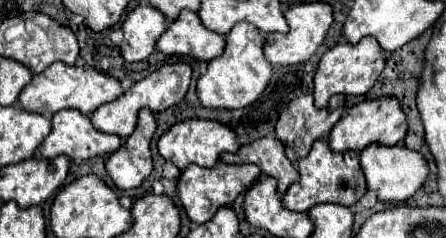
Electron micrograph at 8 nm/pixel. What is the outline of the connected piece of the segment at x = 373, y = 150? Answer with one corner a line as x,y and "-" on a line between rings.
374,142
360,152
360,164
362,164
364,176
368,180
368,190
376,190
378,198
384,202
408,200
410,196
416,194
416,190
422,188
422,184
430,176
430,168
428,168
426,158
420,152
400,146
400,144
384,146
384,144

